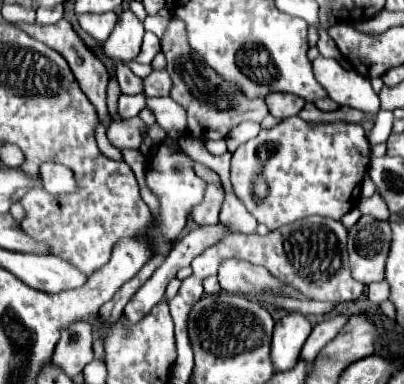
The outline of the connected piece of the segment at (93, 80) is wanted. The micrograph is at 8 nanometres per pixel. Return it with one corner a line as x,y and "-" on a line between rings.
61,19
61,21
55,23
55,25
47,25
47,27
39,27
37,23
19,23
17,27
19,27
21,31
25,31
27,35
31,35
33,39
37,39
37,41
41,41
41,43
53,47
57,53
61,53
61,55
65,57
65,61
69,63
69,67
71,67
71,71
73,71
77,83
81,85
81,91
87,95
87,99
89,99
89,101
93,103
93,107
97,109
97,115
99,115
101,123
107,123
107,125
109,125
109,123
111,123
109,111
107,111
107,83
109,83
109,73
107,73
105,65
85,47
85,43
79,39
79,35
73,31
73,27
71,27
65,19

